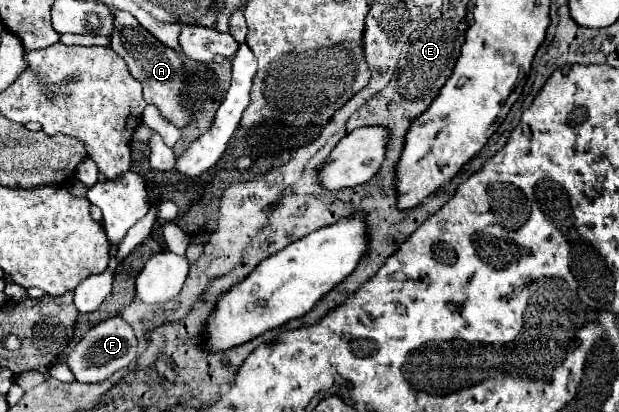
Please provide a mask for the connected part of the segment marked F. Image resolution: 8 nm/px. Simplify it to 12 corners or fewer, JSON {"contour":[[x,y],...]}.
{"contour":[[120,316],[84,334],[64,362],[78,382],[104,382],[138,354]]}

